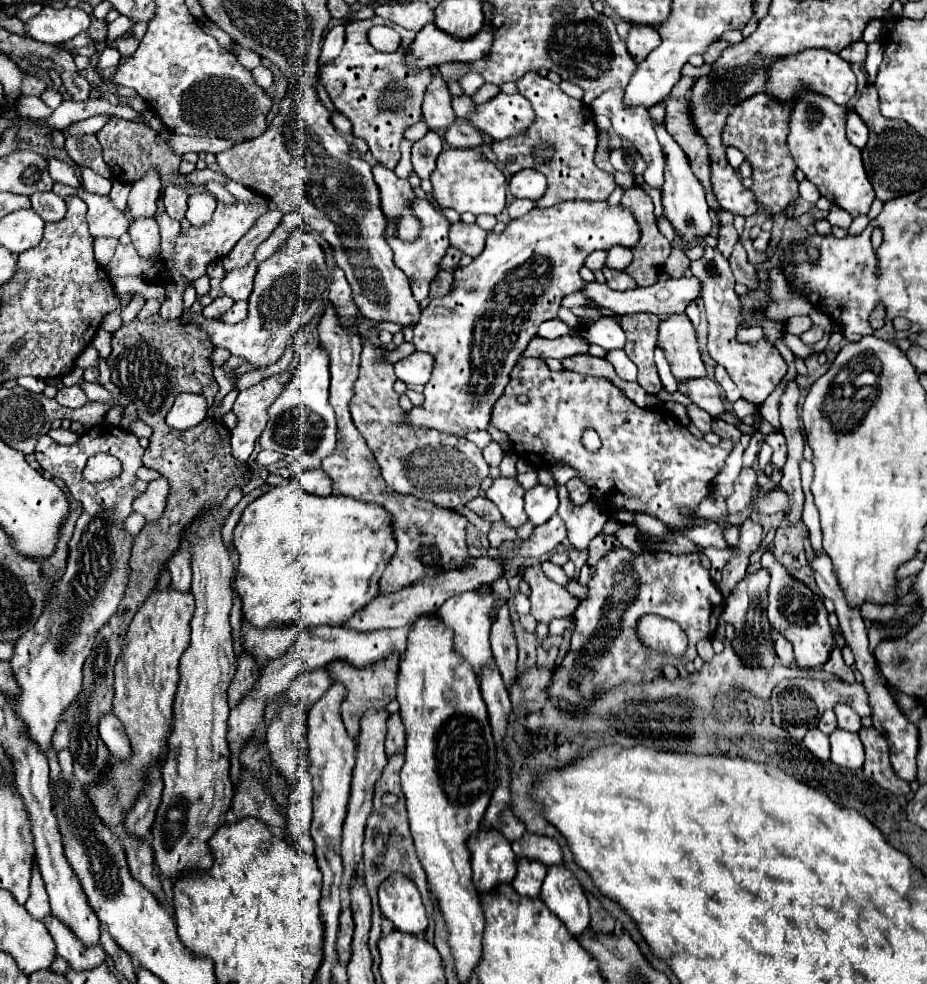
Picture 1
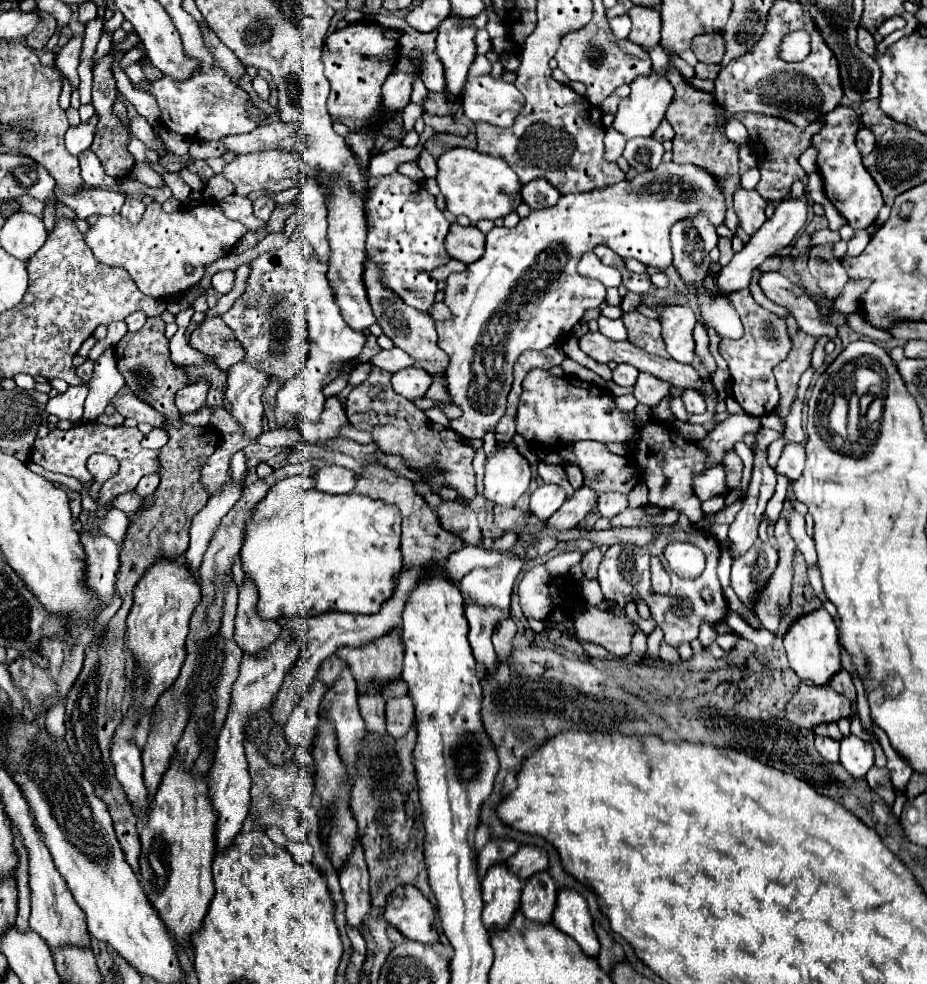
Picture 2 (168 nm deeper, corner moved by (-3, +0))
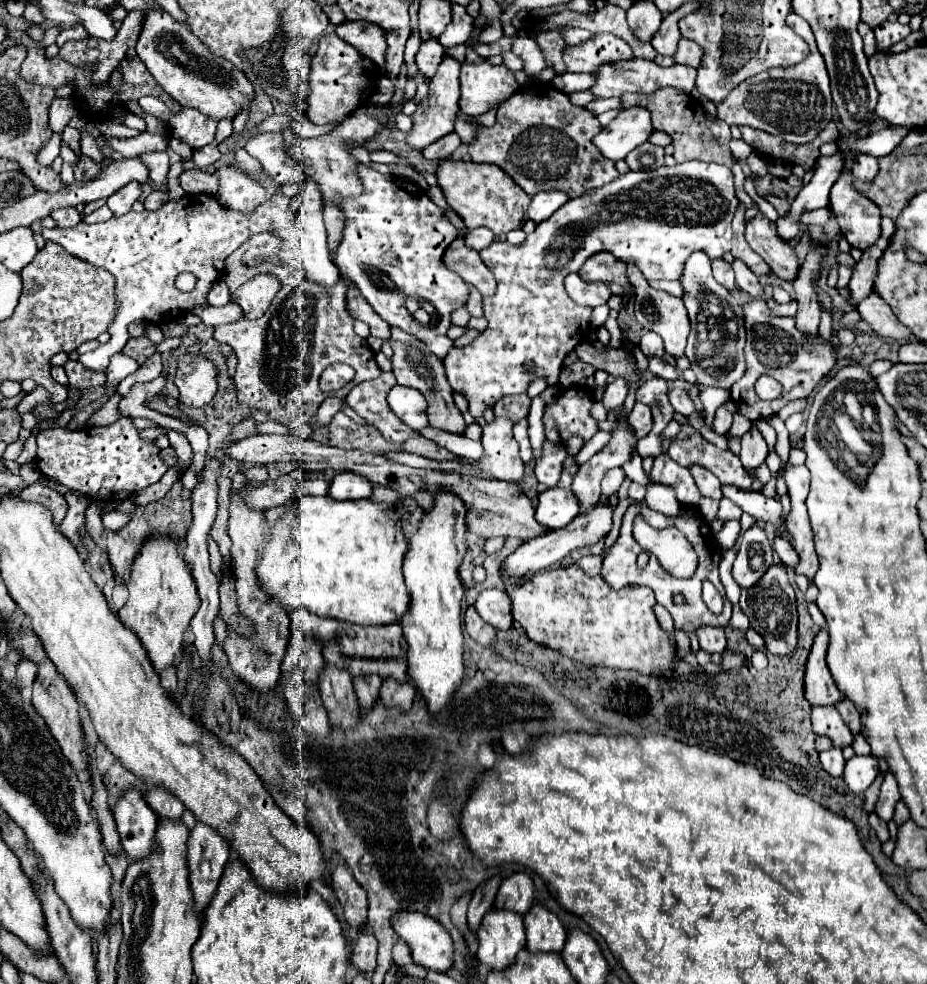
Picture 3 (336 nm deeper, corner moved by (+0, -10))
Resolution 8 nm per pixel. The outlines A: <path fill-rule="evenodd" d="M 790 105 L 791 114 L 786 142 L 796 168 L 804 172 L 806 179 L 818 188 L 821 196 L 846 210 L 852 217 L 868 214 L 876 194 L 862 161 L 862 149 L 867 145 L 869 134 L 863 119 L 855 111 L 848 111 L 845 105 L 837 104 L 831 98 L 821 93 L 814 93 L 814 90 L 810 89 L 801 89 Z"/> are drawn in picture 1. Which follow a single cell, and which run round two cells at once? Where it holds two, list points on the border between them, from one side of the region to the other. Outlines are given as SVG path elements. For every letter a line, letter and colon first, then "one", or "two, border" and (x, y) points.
A: two, border (848, 111), (845, 120), (846, 137), (861, 149)

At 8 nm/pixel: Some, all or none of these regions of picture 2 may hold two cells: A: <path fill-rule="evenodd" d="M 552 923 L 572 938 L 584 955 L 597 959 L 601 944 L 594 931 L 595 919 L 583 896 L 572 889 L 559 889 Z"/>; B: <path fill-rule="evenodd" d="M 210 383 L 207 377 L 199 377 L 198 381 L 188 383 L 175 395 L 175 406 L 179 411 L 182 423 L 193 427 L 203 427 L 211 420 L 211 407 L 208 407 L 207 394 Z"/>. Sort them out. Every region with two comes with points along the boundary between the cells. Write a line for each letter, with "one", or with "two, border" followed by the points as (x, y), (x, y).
A: one
B: two, border (206, 404), (195, 412), (179, 414)

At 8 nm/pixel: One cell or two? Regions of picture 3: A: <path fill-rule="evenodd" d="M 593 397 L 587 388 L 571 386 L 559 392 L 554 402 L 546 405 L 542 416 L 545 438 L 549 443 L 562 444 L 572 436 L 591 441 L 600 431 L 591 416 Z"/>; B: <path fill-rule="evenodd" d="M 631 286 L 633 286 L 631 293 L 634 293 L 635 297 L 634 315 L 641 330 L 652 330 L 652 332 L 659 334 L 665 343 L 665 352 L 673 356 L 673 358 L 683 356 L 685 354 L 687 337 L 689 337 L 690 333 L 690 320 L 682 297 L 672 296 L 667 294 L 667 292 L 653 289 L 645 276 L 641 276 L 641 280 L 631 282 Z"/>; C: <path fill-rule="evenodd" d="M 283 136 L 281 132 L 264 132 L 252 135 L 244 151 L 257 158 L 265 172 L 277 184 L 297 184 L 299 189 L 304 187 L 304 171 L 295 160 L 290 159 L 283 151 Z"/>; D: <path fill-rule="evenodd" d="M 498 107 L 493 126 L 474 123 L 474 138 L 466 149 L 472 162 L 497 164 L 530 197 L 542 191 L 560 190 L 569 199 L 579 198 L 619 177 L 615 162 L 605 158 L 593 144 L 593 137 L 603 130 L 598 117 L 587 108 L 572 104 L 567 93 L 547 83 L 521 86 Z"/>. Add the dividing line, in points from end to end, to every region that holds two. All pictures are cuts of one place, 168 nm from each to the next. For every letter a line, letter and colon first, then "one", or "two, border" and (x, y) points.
A: one
B: one
C: one
D: one

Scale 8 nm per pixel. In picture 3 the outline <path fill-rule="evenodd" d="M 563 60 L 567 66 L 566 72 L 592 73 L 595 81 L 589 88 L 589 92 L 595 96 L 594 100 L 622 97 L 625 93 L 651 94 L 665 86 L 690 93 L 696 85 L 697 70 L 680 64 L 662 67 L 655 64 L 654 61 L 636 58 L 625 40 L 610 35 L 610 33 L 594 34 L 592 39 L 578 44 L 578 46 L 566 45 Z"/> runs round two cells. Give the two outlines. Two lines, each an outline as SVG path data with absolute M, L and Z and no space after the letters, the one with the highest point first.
M602 33L594 34L592 39L578 46L566 45L563 60L567 66L566 72L593 73L594 68L604 62L615 63L633 57L633 52L625 40L610 33Z
M633 57L629 60L618 60L615 63L604 62L604 64L594 68L592 76L595 77L595 81L593 86L589 88L589 92L595 96L594 100L602 100L622 97L625 93L651 94L651 92L656 92L658 88L664 88L665 86L690 93L696 85L697 70L680 64L662 67L655 64L654 61Z

